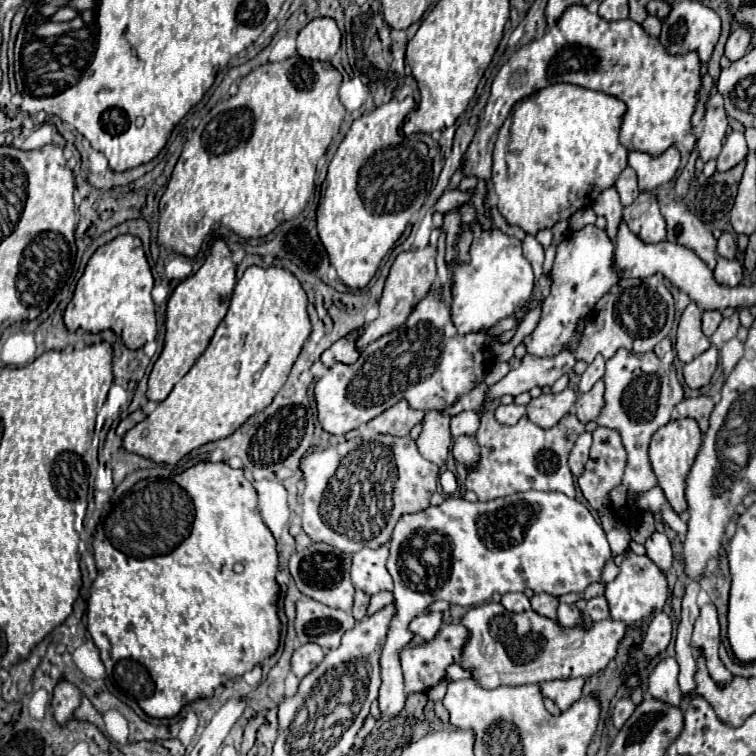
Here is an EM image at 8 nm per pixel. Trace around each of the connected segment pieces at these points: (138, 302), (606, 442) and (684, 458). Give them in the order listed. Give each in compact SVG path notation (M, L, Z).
M118 235L110 243L104 243L102 247L98 247L96 253L90 257L84 269L84 275L76 283L74 297L66 307L64 323L70 331L86 329L90 333L98 333L104 329L112 329L128 349L140 349L144 347L146 341L154 341L157 334L156 313L154 313L154 301L151 297L153 287L154 278L142 249L142 241L134 235Z
M598 427L592 435L594 443L590 449L590 461L578 477L578 485L596 511L606 511L610 509L608 491L622 481L626 451L620 433L614 429Z
M696 419L670 421L668 425L660 427L652 435L652 441L650 441L650 463L652 463L652 469L654 469L656 477L658 477L658 485L666 493L666 499L668 499L668 503L672 505L672 509L676 513L682 513L688 507L686 499L684 499L684 495L686 495L686 477L688 477L690 467L692 467L692 463L696 459L700 443L702 443L702 431L700 431Z

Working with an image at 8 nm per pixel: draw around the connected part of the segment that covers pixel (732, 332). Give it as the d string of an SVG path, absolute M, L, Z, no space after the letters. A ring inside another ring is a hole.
M734 311L728 319L724 319L720 323L720 327L714 331L714 335L710 337L710 341L716 345L716 347L722 347L728 339L736 337L736 331L740 327L740 321L738 321L738 311Z

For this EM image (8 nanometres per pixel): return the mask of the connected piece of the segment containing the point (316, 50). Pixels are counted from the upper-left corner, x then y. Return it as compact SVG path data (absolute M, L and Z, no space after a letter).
M314 19L298 35L298 55L316 61L332 59L340 49L342 33L334 19Z

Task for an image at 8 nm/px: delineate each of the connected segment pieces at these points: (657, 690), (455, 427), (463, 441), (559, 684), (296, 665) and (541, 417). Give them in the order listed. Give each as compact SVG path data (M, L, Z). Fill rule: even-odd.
M666 657L656 663L648 677L648 693L654 699L680 705L680 687L678 687L678 663L674 657Z
M477 410L463 411L452 417L450 430L455 439L461 435L475 435L480 424L480 413Z
M460 437L452 447L452 455L466 469L476 469L480 461L480 447L476 443L476 437Z
M576 677L576 679L564 679L564 681L548 681L542 683L542 693L544 697L552 699L560 711L566 711L572 703L576 703L582 697L582 687L586 679Z
M314 643L302 645L292 655L292 671L294 671L294 675L298 679L306 677L312 669L316 669L322 663L324 655L326 655L326 651L320 645L314 645Z
M566 387L562 393L554 395L540 395L528 403L528 419L542 429L554 427L564 415L572 411L578 393Z

